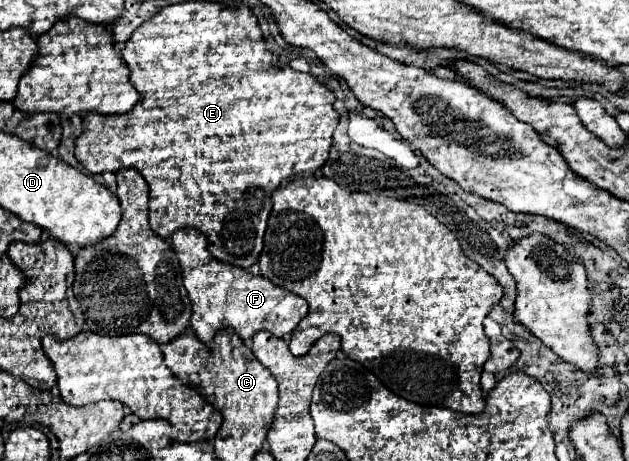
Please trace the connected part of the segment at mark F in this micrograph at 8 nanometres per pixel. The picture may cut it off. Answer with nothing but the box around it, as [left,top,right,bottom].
[171,227,307,349]

